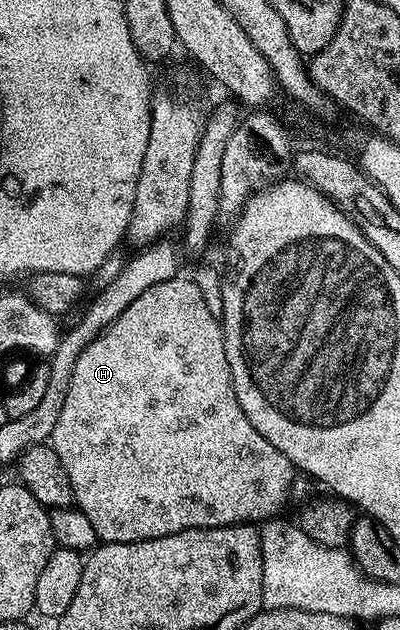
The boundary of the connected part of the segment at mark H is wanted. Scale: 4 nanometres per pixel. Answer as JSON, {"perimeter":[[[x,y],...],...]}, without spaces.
{"perimeter":[[[176,276],[165,280],[165,284],[153,284],[153,288],[149,288],[149,292],[137,296],[137,300],[133,300],[133,304],[129,304],[129,308],[125,308],[125,312],[121,312],[121,316],[117,316],[117,320],[112,326],[100,332],[95,340],[83,352],[81,356],[77,356],[77,366],[73,368],[73,380],[69,380],[69,392],[65,396],[65,404],[61,404],[61,416],[57,416],[57,428],[53,428],[49,445],[57,452],[57,456],[61,460],[61,464],[67,473],[69,484],[73,488],[73,496],[75,497],[74,505],[85,516],[85,520],[89,520],[89,524],[93,524],[93,532],[96,539],[100,543],[104,542],[140,542],[141,540],[153,540],[161,536],[169,536],[176,534],[182,530],[196,530],[197,528],[209,528],[210,526],[238,526],[240,524],[262,524],[268,520],[274,519],[275,514],[287,502],[287,497],[291,494],[291,481],[297,478],[297,471],[292,466],[280,450],[273,448],[273,444],[269,444],[269,440],[265,440],[265,436],[261,436],[261,432],[257,432],[257,428],[253,428],[253,424],[249,424],[249,416],[245,416],[245,412],[241,412],[241,408],[237,404],[237,396],[233,388],[233,380],[229,372],[229,360],[225,356],[225,340],[223,339],[223,323],[220,319],[213,316],[213,312],[209,312],[209,308],[205,305],[205,300],[201,296],[201,288],[197,288],[197,284],[190,277]]]}

